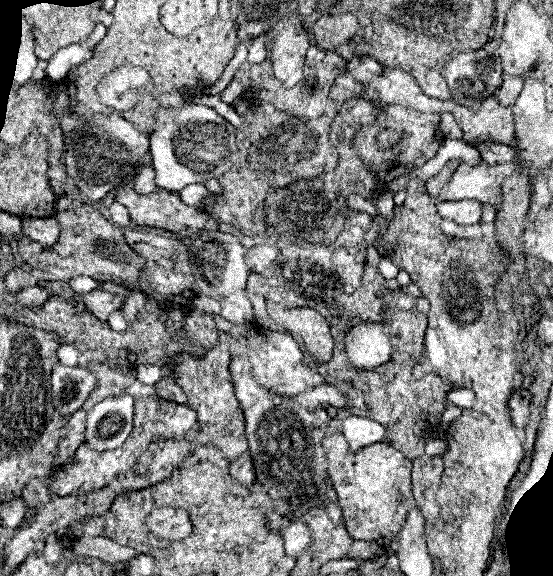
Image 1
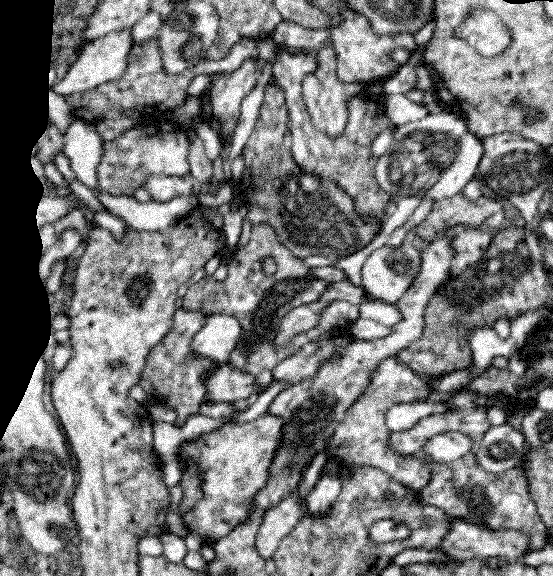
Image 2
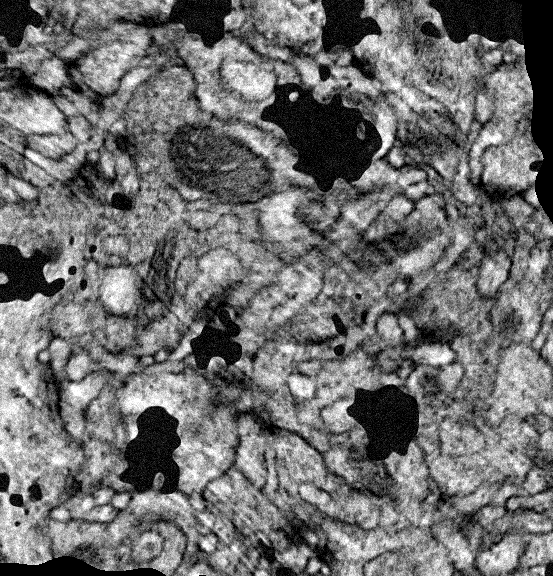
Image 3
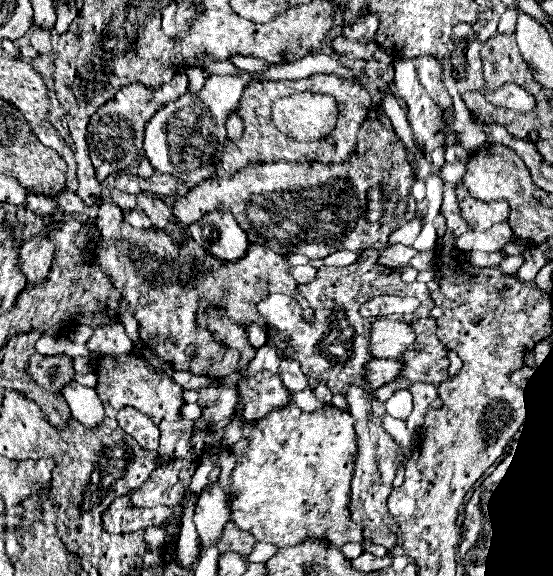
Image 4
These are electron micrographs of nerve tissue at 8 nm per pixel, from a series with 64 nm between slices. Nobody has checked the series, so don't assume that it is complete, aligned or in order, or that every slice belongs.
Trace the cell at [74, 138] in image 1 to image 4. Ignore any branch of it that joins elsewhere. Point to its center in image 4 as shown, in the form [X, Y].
[115, 137]

